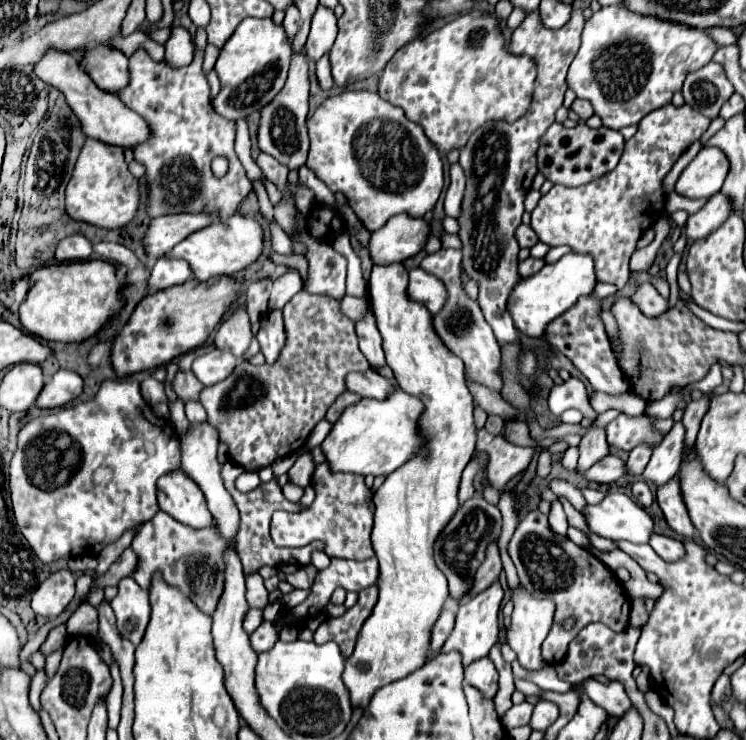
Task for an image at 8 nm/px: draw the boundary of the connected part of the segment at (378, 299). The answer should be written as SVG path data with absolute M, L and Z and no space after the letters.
M401 262L375 264L369 280L369 296L371 296L373 314L377 318L377 328L383 336L387 366L393 370L397 384L411 396L421 398L425 406L425 410L419 416L419 434L425 440L425 444L413 458L409 458L401 468L397 468L397 472L391 472L385 484L373 496L375 526L373 526L371 540L373 540L375 556L379 560L379 578L377 578L379 600L359 632L353 654L345 662L343 682L349 690L353 708L367 708L373 694L379 688L405 678L407 674L419 670L427 662L433 624L437 622L445 602L449 600L447 580L433 560L433 544L443 532L445 524L449 524L449 520L459 510L459 502L457 502L459 480L465 464L471 460L471 454L475 452L475 434L477 434L477 428L473 424L475 400L465 382L463 364L441 344L441 340L437 340L433 326L429 324L431 312L423 304L411 302L407 298L405 266Z

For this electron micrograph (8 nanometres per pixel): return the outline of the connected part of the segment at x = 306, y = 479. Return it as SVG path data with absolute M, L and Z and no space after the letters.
M305 452L305 454L301 454L301 456L297 458L297 462L289 468L289 472L287 472L289 482L305 488L305 486L309 486L309 482L311 482L313 470L315 470L315 464L313 464L313 460L311 460L311 454Z

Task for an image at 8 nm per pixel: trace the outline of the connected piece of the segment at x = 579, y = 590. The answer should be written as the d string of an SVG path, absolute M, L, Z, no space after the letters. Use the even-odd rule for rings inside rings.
M539 510L529 512L519 522L509 542L509 556L517 568L523 588L531 596L553 600L557 606L551 632L543 642L543 658L547 664L561 662L565 658L569 642L591 622L601 622L613 632L623 632L627 628L629 598L619 578L595 554L573 544L567 536L555 534L549 526L547 516ZM569 618L575 620L575 626L571 630L565 630L563 622Z

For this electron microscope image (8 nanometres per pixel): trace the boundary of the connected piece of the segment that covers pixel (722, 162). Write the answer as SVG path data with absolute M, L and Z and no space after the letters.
M701 148L695 160L683 170L675 190L687 198L709 198L721 192L729 174L729 158L721 148Z

